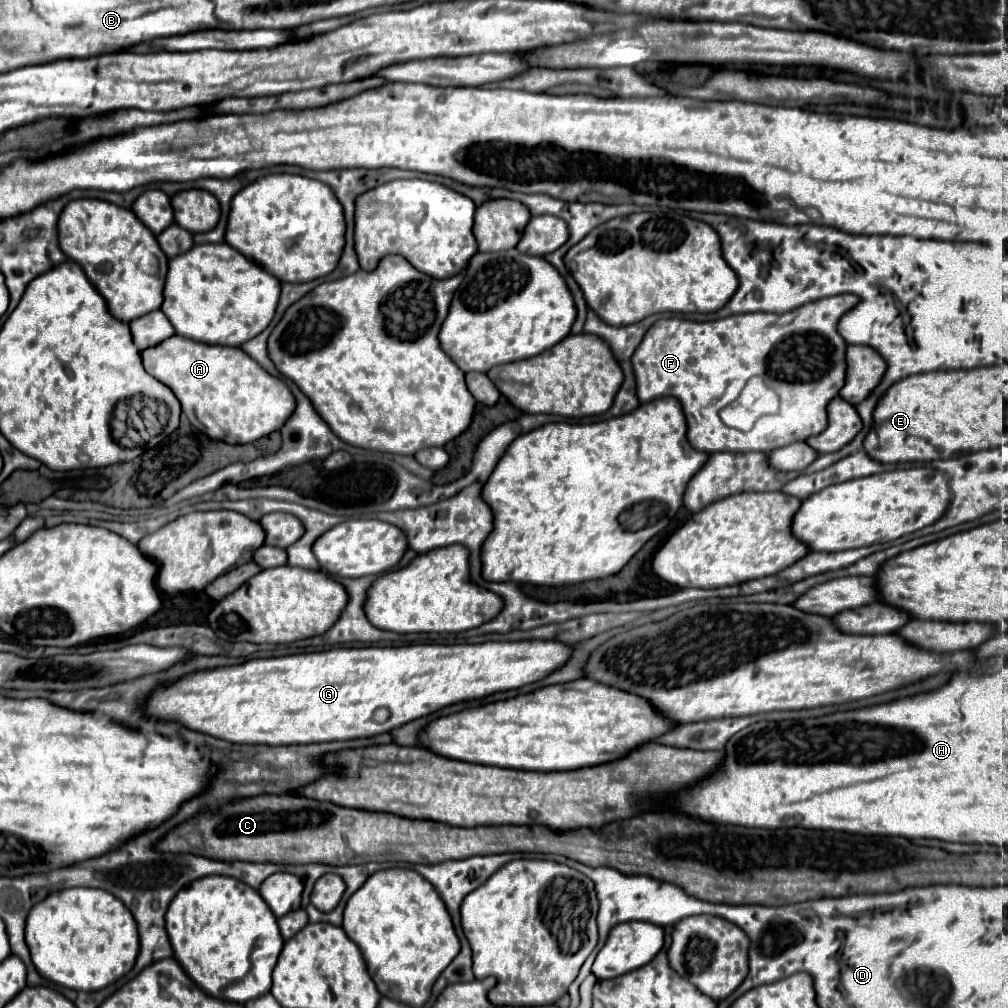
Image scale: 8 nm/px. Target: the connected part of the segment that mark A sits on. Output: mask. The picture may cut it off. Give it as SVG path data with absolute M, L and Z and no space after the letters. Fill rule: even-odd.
M176 334L144 350L142 364L148 374L174 392L192 426L226 444L256 442L280 430L296 406L290 388L262 370L242 348L198 344Z

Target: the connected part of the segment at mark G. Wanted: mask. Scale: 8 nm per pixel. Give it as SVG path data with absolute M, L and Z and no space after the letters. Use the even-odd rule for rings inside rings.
M502 640L452 646L334 648L282 658L254 658L240 666L194 672L164 690L158 688L146 702L146 714L176 720L234 744L282 746L370 738L452 704L534 684L562 668L572 650L574 644L560 640ZM378 708L390 712L384 724L372 718Z

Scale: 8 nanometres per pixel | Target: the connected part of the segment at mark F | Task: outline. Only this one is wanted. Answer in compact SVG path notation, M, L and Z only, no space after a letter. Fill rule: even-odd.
M838 294L824 300L816 300L794 308L784 314L770 312L748 312L726 316L712 322L692 322L682 318L662 318L658 320L640 342L638 350L632 356L632 368L638 384L640 402L652 398L674 396L682 402L686 420L688 420L688 440L700 452L768 452L782 448L786 444L808 440L810 436L820 434L826 428L826 406L832 398L838 396L846 382L846 342L838 334L838 320L858 304L860 298L854 294ZM762 376L766 386L776 390L780 396L778 414L760 418L758 426L750 432L740 432L726 426L718 412L732 404L738 398L738 392L746 386L748 378Z

